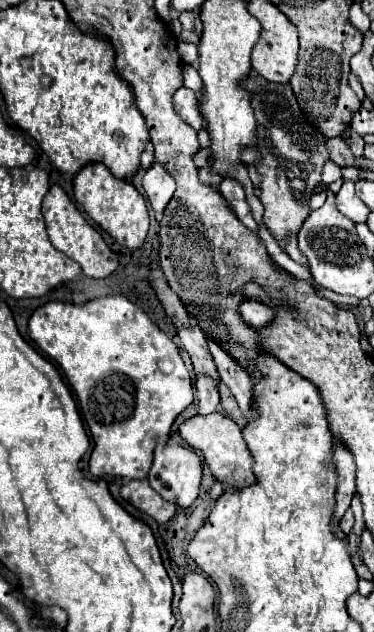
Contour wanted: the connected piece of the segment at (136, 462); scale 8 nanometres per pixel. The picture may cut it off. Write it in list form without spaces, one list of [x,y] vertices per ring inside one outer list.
[[[100,297],[82,305],[50,301],[32,313],[28,335],[58,361],[76,391],[94,439],[90,473],[146,479],[156,443],[170,435],[178,413],[194,399],[192,379],[178,347],[124,297]]]

